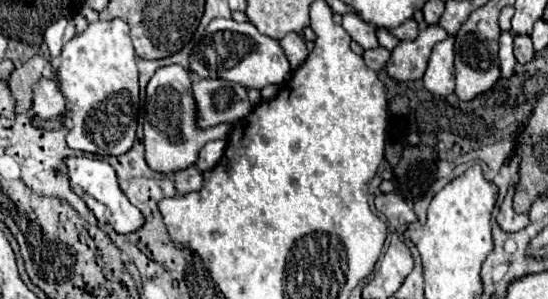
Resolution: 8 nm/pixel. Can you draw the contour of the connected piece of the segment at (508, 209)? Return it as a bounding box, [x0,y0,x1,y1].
[497,184,523,232]

